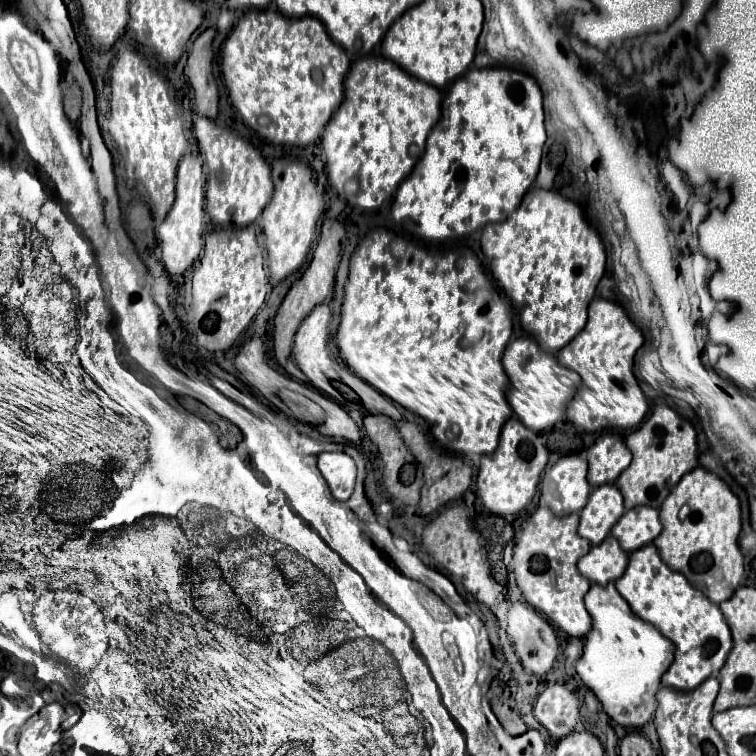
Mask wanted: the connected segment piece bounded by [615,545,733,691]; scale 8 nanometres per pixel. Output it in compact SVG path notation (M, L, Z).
M645 545L633 551L627 571L615 581L615 585L637 617L655 625L675 643L675 661L663 675L663 685L691 691L723 667L733 647L733 639L719 605L697 591L681 573L673 571L659 557L655 545Z

